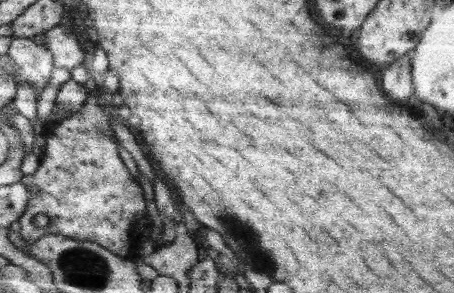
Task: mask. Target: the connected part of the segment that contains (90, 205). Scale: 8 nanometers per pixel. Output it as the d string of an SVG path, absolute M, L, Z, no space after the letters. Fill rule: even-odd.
M89 94L81 111L46 124L45 149L37 171L22 177L27 187L38 187L37 192L29 192L26 210L18 220L22 227L19 234L26 243L35 243L45 234L58 233L77 241L93 241L125 259L135 252L139 241L133 224L136 215L146 211L144 191L123 165L109 123L99 101ZM39 213L49 217L47 227L34 225L33 219Z

